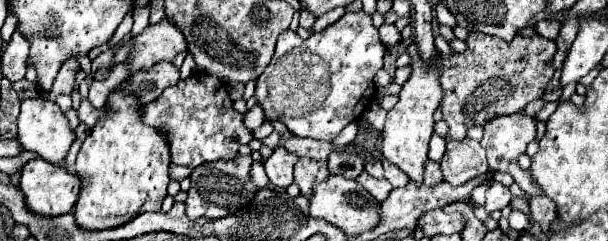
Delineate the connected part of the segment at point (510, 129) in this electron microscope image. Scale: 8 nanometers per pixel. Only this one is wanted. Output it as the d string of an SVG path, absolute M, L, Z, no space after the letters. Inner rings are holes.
M516 113L516 115L502 115L502 117L496 117L494 121L490 121L486 127L484 127L484 137L482 137L482 147L486 149L486 157L488 157L488 165L492 171L502 171L502 173L510 173L514 177L514 181L524 189L524 193L532 195L532 197L538 197L538 189L532 185L532 179L530 179L530 171L524 171L518 167L518 157L522 153L526 153L526 145L536 137L536 119L532 117L526 117L522 113Z

